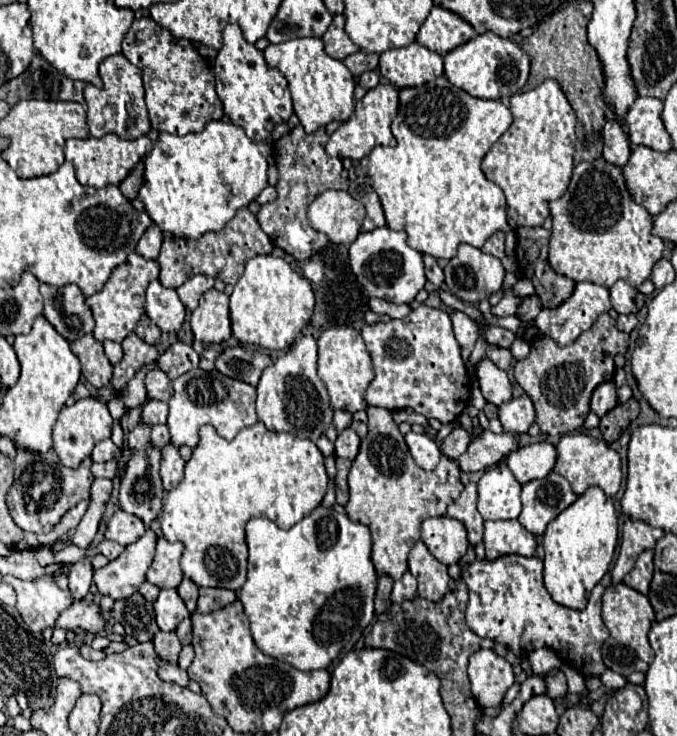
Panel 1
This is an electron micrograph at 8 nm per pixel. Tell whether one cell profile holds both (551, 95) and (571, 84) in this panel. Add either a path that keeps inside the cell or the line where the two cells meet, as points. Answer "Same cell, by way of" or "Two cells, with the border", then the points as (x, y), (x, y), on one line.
Two cells, with the border (525, 89), (538, 87), (548, 78), (556, 79), (560, 83), (561, 89), (565, 92), (577, 118), (576, 141), (574, 142), (575, 163)

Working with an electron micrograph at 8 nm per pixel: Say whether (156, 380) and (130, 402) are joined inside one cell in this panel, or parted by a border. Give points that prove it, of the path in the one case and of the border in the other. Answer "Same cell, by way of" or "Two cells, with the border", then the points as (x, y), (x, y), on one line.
Two cells, with the border (148, 400), (147, 387), (145, 387), (145, 377), (147, 376), (147, 373), (149, 373), (149, 371), (153, 370), (157, 366)

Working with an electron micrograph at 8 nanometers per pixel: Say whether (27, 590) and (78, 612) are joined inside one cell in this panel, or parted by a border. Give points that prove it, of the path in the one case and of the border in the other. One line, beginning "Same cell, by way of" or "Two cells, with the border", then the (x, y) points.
Two cells, with the border (54, 627), (60, 614), (76, 602)

